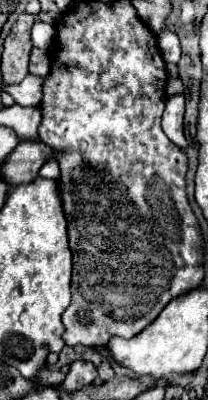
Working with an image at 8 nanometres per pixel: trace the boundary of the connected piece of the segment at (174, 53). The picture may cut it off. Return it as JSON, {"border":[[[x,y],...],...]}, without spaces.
{"border":[[[164,30],[164,34],[158,34],[158,46],[160,46],[160,52],[162,52],[166,62],[178,64],[178,60],[180,60],[180,42],[178,42],[176,34],[172,34],[170,30]]]}

